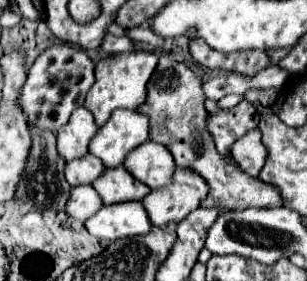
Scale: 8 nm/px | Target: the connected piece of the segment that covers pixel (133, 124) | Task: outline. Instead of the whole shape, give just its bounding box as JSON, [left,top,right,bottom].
[90,109,150,167]

